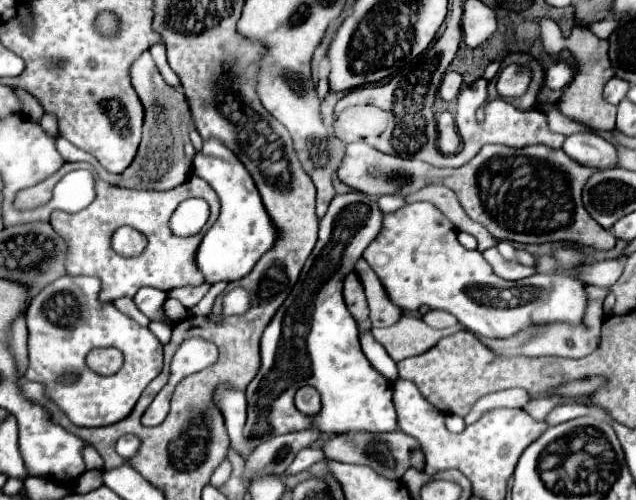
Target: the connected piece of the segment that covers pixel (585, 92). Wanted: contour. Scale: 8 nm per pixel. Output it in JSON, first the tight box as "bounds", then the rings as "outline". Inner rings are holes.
{"bounds":[558,17,616,131],"outline":[[[608,17],[598,23],[592,23],[590,29],[574,27],[572,35],[566,39],[566,47],[572,51],[572,55],[576,59],[576,75],[570,81],[570,85],[563,90],[558,107],[565,116],[574,121],[584,121],[592,129],[600,127],[600,129],[612,131],[614,123],[616,123],[616,107],[602,99],[602,89],[614,75],[610,59],[608,59],[608,41],[606,41],[614,29],[616,29],[616,21],[612,17]],[[594,33],[602,39],[598,39]]]}

